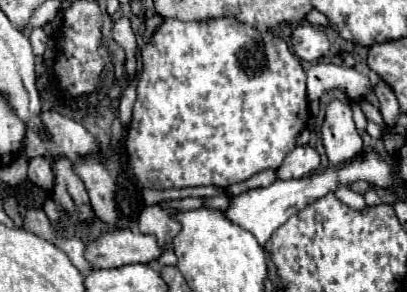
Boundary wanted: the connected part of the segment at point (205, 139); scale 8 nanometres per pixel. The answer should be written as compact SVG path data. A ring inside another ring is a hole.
M166 18L162 26L154 32L150 42L142 48L142 76L138 82L138 98L132 110L132 122L126 134L126 152L128 162L134 170L134 176L142 188L188 188L188 186L218 186L226 188L230 184L248 180L250 176L266 170L278 168L284 156L294 150L294 138L302 132L308 122L310 108L306 100L306 72L302 70L298 58L290 52L288 44L280 36L272 36L270 32L260 32L252 26L238 22L236 18L218 18L210 22L180 22L174 18Z

